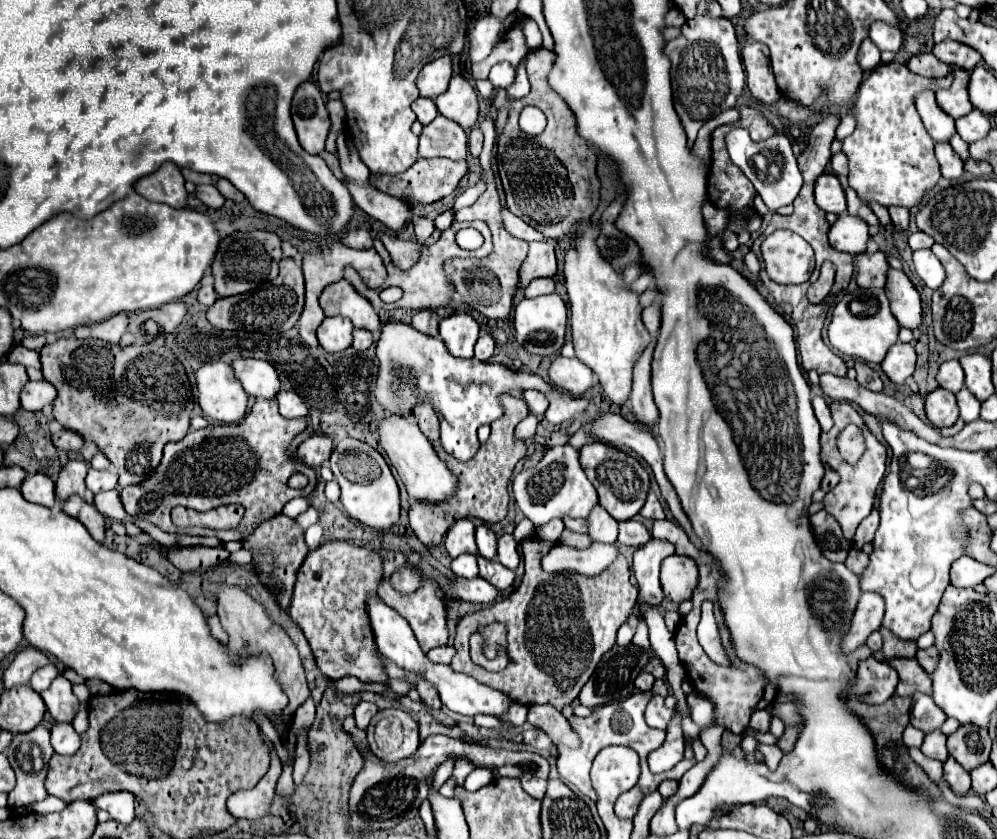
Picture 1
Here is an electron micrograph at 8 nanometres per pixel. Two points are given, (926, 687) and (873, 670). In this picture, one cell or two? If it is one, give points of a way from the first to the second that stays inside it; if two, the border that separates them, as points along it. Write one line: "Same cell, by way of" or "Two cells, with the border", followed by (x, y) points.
Two cells, with the border (889, 661), (890, 666), (896, 669), (896, 672), (898, 672), (899, 676), (899, 682), (895, 691), (895, 695)

